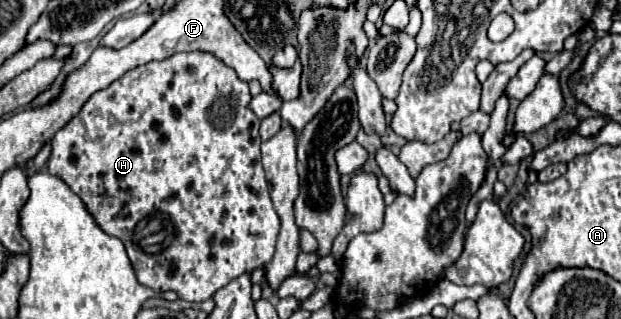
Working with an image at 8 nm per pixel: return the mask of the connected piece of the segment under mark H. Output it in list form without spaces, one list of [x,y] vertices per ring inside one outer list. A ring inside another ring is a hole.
[[[193,51],[193,53],[175,53],[173,57],[167,57],[165,61],[151,61],[145,65],[139,65],[131,71],[127,71],[123,77],[113,81],[109,87],[93,93],[81,107],[81,111],[65,125],[61,127],[51,145],[53,153],[47,163],[47,171],[59,179],[63,179],[71,191],[79,195],[85,209],[91,213],[95,223],[107,233],[123,241],[129,261],[135,269],[135,275],[139,283],[151,287],[155,293],[173,289],[179,293],[185,301],[207,301],[211,299],[221,287],[225,287],[229,281],[237,279],[243,273],[251,273],[257,267],[263,267],[273,259],[275,251],[275,237],[281,227],[281,219],[273,207],[269,183],[261,165],[261,137],[259,137],[259,117],[249,109],[251,93],[243,79],[237,77],[233,69],[229,69],[225,63],[217,61],[209,53]],[[163,233],[163,241],[149,243],[147,237]]]

